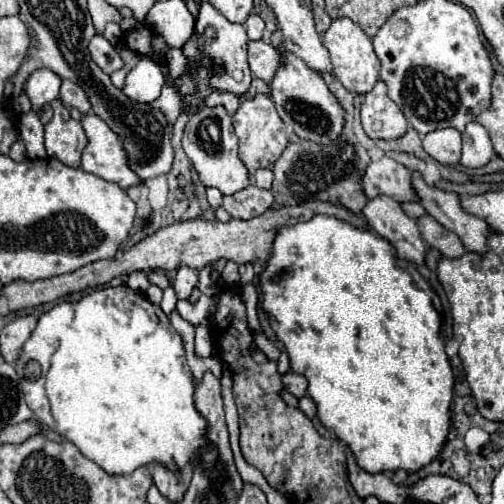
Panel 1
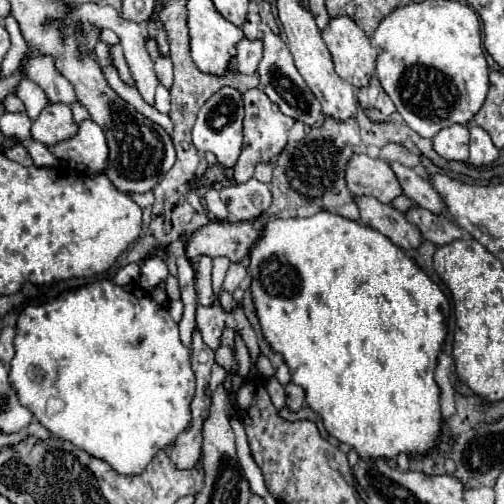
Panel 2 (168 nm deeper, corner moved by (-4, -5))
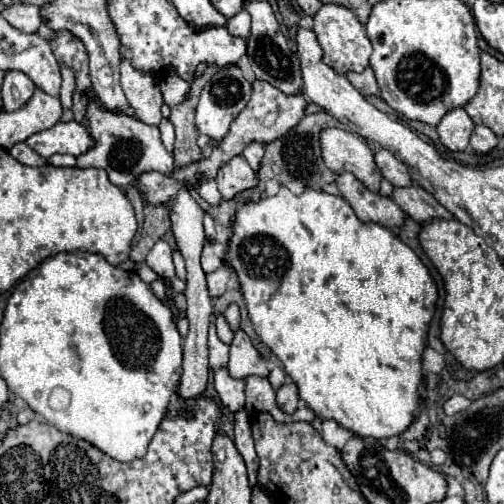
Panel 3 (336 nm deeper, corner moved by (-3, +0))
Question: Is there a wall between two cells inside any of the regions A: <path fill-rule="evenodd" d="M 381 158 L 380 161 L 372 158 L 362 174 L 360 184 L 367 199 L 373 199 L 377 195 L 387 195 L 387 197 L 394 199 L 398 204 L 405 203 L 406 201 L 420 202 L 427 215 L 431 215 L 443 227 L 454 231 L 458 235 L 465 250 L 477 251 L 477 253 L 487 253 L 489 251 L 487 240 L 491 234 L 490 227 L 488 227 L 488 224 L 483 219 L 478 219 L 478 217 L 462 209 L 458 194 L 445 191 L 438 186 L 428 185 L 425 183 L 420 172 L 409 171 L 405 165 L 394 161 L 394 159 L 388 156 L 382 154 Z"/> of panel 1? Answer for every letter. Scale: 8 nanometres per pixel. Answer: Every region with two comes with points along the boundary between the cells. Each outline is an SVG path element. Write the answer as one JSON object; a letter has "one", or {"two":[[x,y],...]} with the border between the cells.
{"A":{"two":[[411,171],[410,184],[418,201]]}}

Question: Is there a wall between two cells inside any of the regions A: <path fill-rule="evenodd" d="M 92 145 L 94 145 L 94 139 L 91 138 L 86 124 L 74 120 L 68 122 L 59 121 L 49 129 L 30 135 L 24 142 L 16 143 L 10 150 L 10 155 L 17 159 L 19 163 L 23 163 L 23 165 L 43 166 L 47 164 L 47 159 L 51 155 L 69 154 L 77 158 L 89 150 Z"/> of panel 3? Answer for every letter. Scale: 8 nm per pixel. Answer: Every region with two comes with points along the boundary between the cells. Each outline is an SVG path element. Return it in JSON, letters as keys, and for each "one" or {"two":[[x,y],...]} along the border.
{"A":{"two":[[23,142],[35,151],[46,159]]}}

